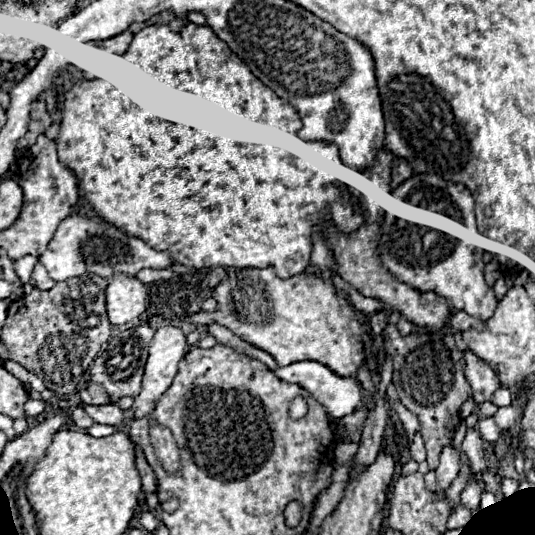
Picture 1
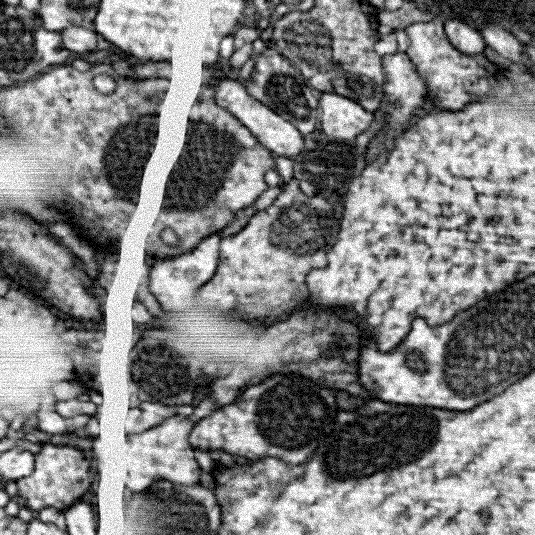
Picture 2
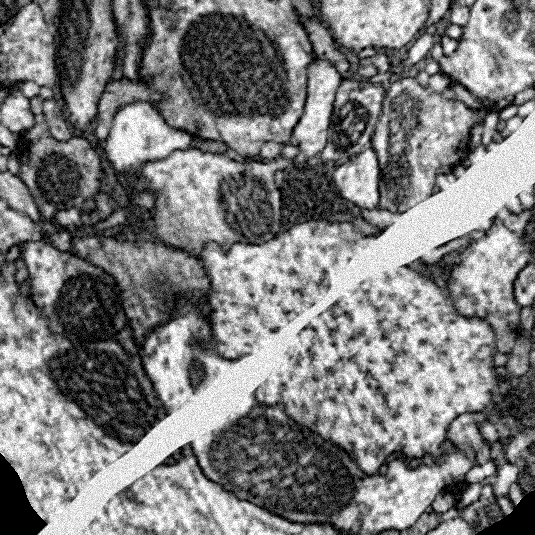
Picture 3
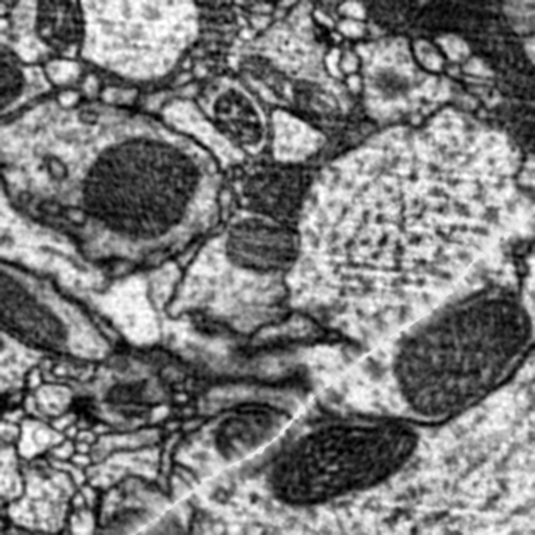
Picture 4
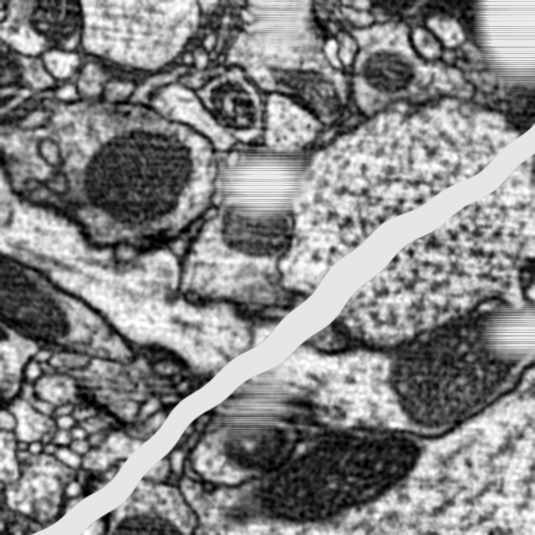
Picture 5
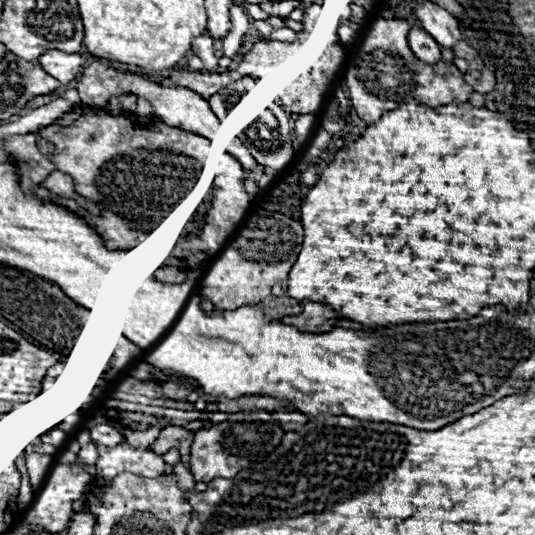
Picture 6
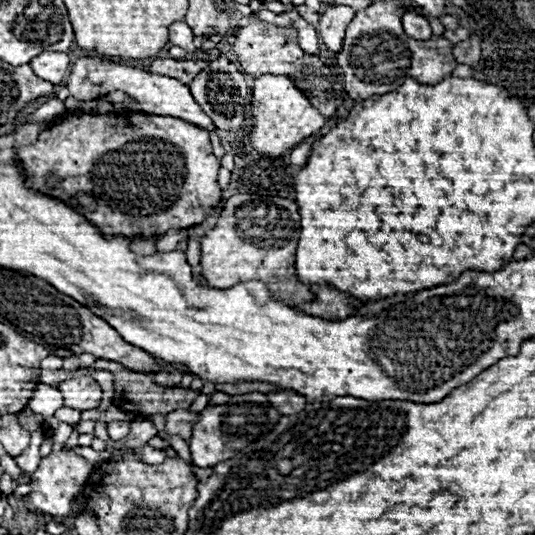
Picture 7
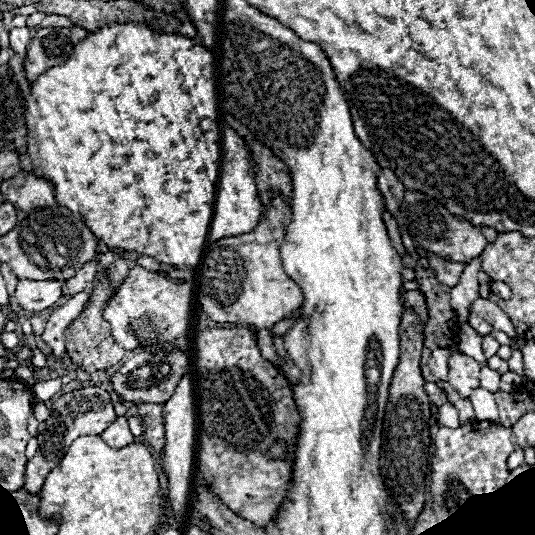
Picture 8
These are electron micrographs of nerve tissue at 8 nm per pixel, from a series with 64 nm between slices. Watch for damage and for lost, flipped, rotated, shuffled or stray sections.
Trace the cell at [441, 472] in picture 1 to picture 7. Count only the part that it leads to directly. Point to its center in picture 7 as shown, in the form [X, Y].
[84, 394]

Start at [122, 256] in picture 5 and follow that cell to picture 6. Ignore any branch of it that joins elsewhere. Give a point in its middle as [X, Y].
[164, 275]

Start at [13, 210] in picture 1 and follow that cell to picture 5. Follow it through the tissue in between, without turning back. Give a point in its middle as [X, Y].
[428, 46]

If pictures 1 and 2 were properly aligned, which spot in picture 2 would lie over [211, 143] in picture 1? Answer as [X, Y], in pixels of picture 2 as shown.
[456, 250]

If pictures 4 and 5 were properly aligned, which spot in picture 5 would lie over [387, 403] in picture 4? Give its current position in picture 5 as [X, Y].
[391, 416]

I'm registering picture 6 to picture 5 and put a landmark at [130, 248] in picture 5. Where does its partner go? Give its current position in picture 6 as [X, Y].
[163, 274]

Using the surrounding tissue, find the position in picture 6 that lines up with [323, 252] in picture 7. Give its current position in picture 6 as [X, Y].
[321, 269]

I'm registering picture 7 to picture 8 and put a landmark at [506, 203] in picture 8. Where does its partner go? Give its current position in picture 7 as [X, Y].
[225, 500]

